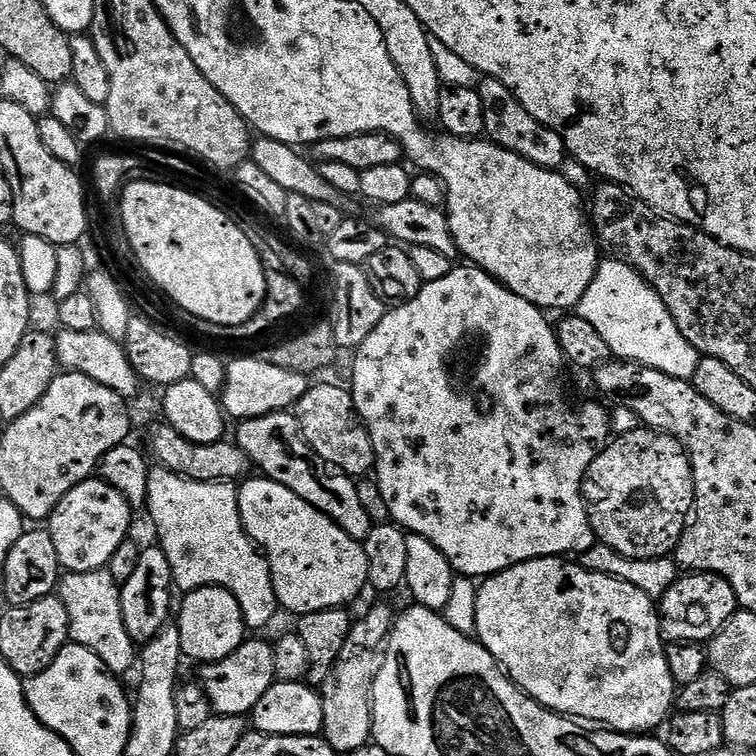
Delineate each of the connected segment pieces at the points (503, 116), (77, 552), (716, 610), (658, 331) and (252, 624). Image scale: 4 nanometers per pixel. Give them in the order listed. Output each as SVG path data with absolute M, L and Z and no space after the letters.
M481 79L478 91L482 98L482 107L486 109L484 130L487 139L497 144L499 148L510 150L543 168L563 169L566 149L564 140L559 134L542 126L542 122L538 122L538 118L534 118L534 114L530 114L530 110L526 110L526 106L522 106L522 102L518 102L518 98L514 98L514 94L506 90L506 86L502 86L502 82Z
M89 478L78 486L74 486L74 490L70 490L70 494L66 494L66 498L62 498L62 502L58 502L58 506L46 521L46 531L50 534L50 538L54 538L54 550L58 554L61 569L65 573L107 569L108 563L114 557L115 550L124 540L129 539L128 527L132 524L132 515L134 515L134 509L128 504L127 498L107 481Z
M693 572L681 575L666 590L666 594L659 597L658 615L660 618L660 635L668 644L699 644L703 645L713 640L732 620L732 615L738 610L736 595L730 586L721 576L715 576L712 572Z
M601 259L590 290L582 294L578 314L598 330L613 357L633 360L642 368L662 370L662 374L670 374L670 378L689 382L700 366L700 351L682 338L682 330L678 330L674 318L670 318L670 310L666 310L660 295L620 260Z
M159 466L149 467L149 490L146 512L152 515L156 528L164 537L158 540L159 547L164 549L170 562L172 578L181 593L193 592L195 588L225 588L238 598L238 606L242 606L244 623L249 629L264 628L276 612L281 611L280 603L274 590L274 582L270 574L268 560L263 551L253 544L242 526L242 518L238 510L237 489L231 483L221 482L207 484L197 480L187 480L184 476L174 474Z

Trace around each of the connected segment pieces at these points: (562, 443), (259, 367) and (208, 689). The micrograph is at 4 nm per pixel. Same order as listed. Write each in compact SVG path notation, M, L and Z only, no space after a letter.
M475 266L453 267L446 278L424 284L416 297L405 304L389 307L382 322L370 330L370 338L355 349L352 360L352 401L370 434L372 449L376 455L374 477L384 499L384 508L391 519L407 533L421 535L433 543L446 556L456 574L469 578L487 578L495 572L506 570L543 556L572 558L590 550L596 543L596 535L588 517L584 502L584 479L590 462L610 440L610 412L600 404L571 404L564 389L566 361L558 346L556 329L543 311L535 308L526 298L518 298L509 288L499 284L489 272Z
M259 355L229 359L227 365L222 407L236 422L295 409L296 403L308 393L310 387L309 377L305 373L282 370L282 366L270 366L270 362L266 362Z
M245 639L238 650L221 655L213 664L208 664L198 677L204 692L212 706L213 713L221 716L247 717L258 706L262 694L277 683L276 666L274 664L275 647L264 640Z

